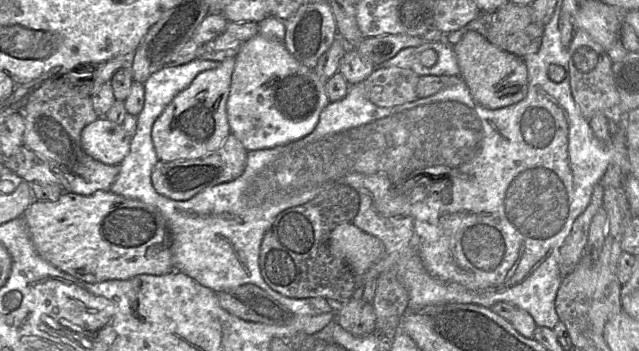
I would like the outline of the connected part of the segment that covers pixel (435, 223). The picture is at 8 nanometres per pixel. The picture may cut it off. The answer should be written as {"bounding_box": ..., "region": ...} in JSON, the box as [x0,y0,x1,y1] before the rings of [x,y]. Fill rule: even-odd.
{"bounding_box":[109,19,610,329],"region":[[[557,19],[557,27],[558,37],[556,46],[552,47],[550,45],[548,47],[548,44],[543,45],[543,48],[538,52],[522,58],[528,71],[528,91],[526,96],[515,104],[498,109],[483,107],[473,99],[463,79],[428,97],[418,98],[414,101],[392,107],[380,107],[368,100],[362,82],[350,85],[348,93],[343,99],[330,101],[323,109],[316,128],[310,134],[274,148],[248,151],[245,170],[238,178],[206,188],[191,199],[181,201],[159,194],[152,185],[152,171],[159,161],[152,142],[152,127],[156,119],[174,97],[184,90],[199,73],[215,69],[221,62],[210,59],[196,59],[178,66],[164,67],[153,73],[144,83],[145,100],[143,109],[138,115],[136,132],[131,139],[129,153],[121,162],[119,174],[109,190],[125,198],[136,199],[150,204],[160,211],[170,230],[171,249],[176,271],[190,276],[199,284],[215,292],[237,288],[245,284],[253,284],[267,292],[275,300],[278,300],[270,290],[270,286],[264,281],[260,271],[260,251],[265,233],[281,212],[305,204],[333,186],[348,185],[358,192],[360,198],[359,210],[352,223],[362,231],[377,237],[385,245],[383,258],[363,276],[356,276],[357,286],[377,278],[383,272],[391,270],[397,274],[408,291],[409,301],[406,312],[416,311],[422,307],[439,303],[476,304],[490,308],[493,304],[504,301],[528,312],[537,326],[553,329],[559,321],[555,309],[555,298],[562,280],[559,269],[560,248],[570,234],[575,220],[590,203],[593,189],[601,182],[610,163],[610,152],[596,138],[589,121],[583,116],[573,98],[569,75],[571,54],[569,48],[563,46],[561,42],[559,19]],[[552,64],[561,66],[565,70],[565,77],[562,81],[555,82],[550,79],[548,71],[549,66]]]}

